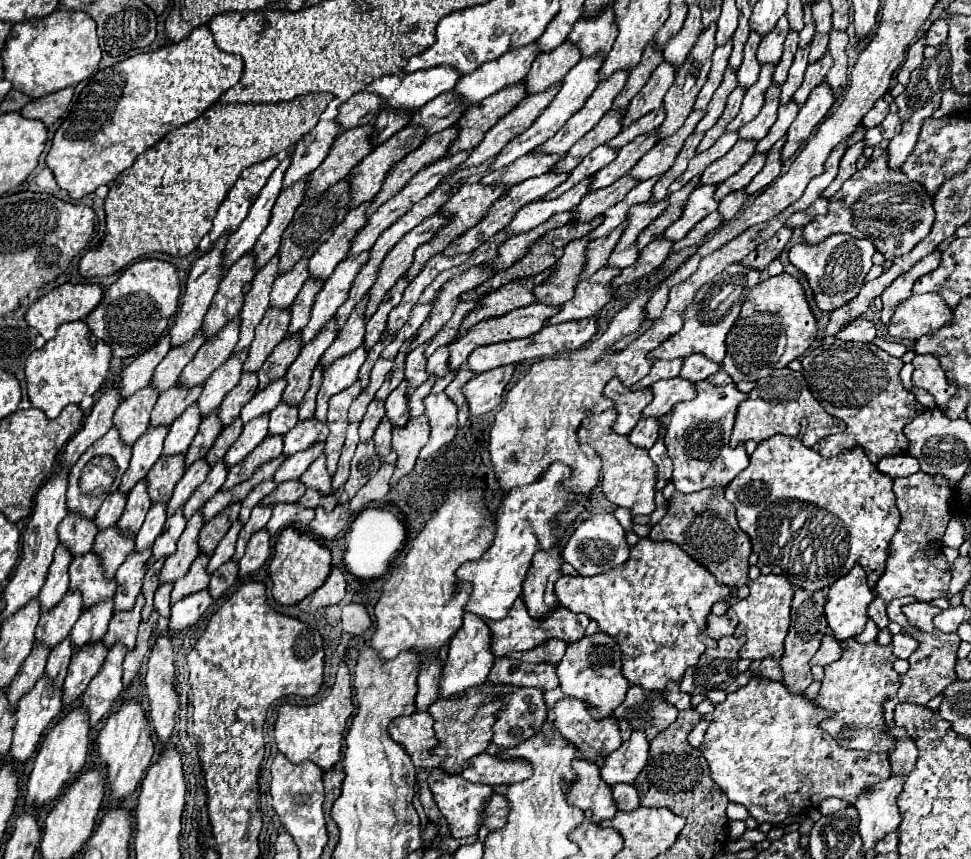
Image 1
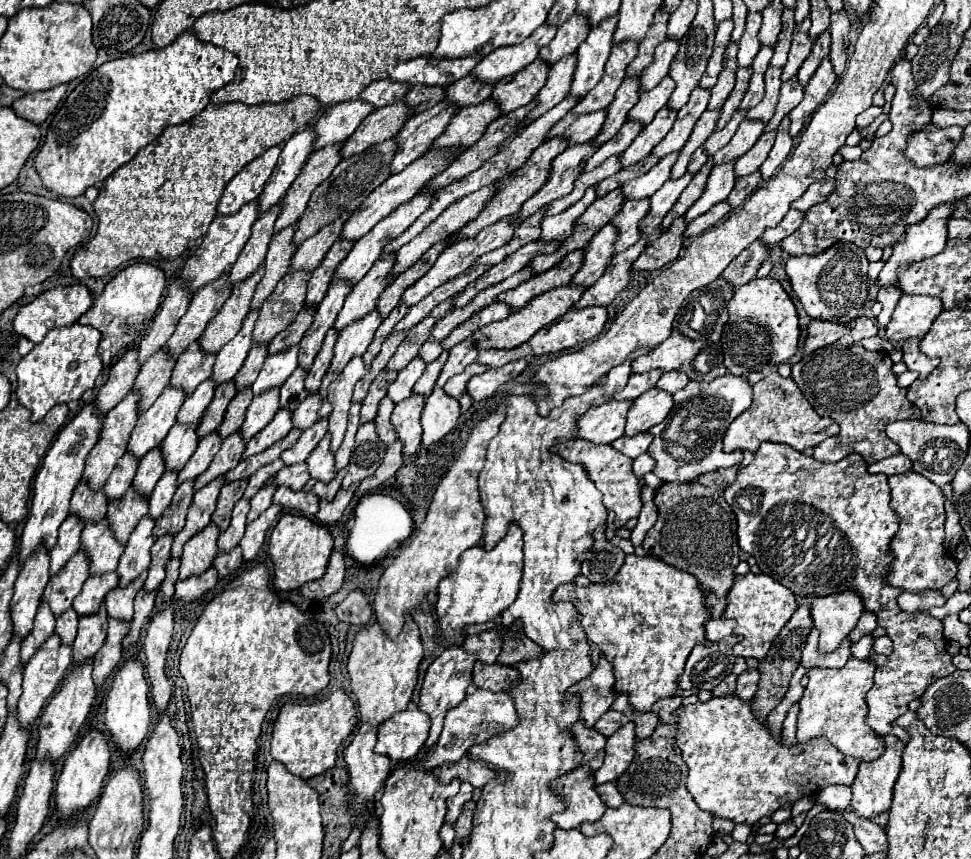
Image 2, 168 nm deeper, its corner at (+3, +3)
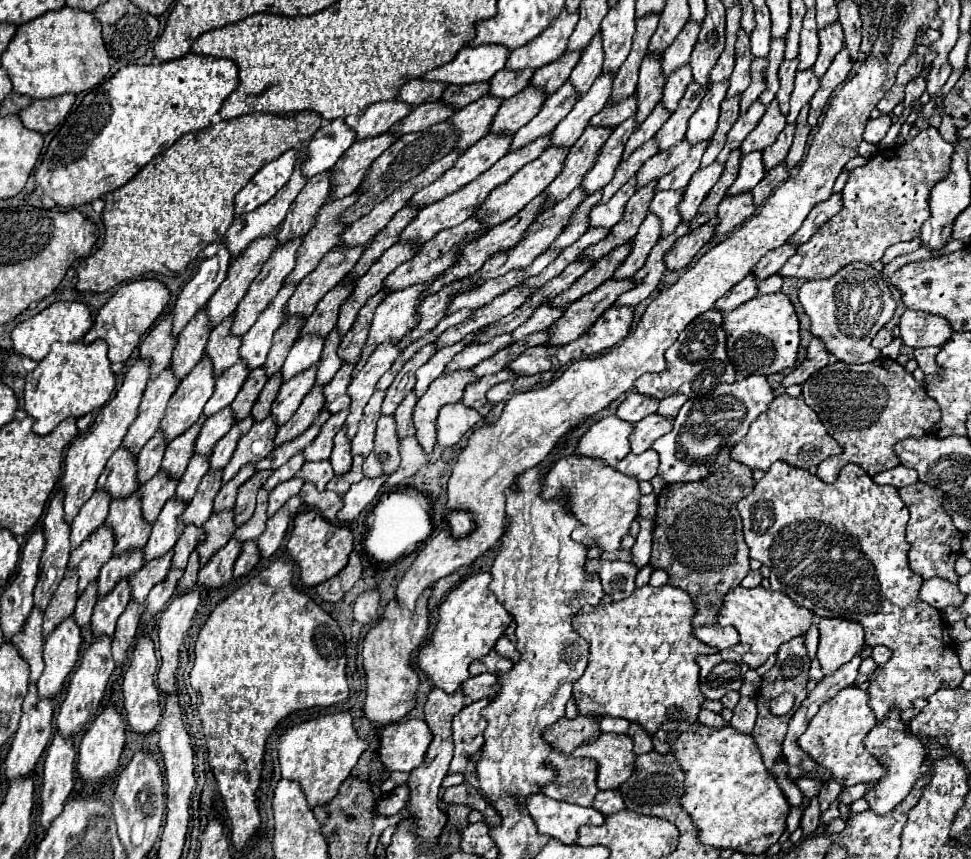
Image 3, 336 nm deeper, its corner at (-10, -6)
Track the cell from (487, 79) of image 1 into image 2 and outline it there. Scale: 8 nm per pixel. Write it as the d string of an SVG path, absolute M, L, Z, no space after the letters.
M544 23L540 29L536 29L536 33L532 33L532 37L528 37L528 41L512 47L498 47L496 51L492 51L474 67L472 75L480 83L490 83L490 85L502 81L504 77L516 75L520 69L528 67L538 57L538 51L544 45L548 45L554 39L554 35L556 27Z

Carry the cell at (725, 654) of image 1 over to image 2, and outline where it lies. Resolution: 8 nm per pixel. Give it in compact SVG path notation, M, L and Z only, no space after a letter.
M734 637L712 645L696 645L692 649L684 673L678 679L680 689L714 689L726 675L732 673Z

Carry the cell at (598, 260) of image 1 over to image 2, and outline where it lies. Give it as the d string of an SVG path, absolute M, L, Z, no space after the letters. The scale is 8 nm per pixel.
M648 199L624 201L620 213L616 213L616 217L612 217L612 221L610 221L610 225L614 225L618 231L618 237L614 241L614 253L628 249L630 245L634 245L640 239L638 223L642 221L644 213L648 213L648 209L650 209Z

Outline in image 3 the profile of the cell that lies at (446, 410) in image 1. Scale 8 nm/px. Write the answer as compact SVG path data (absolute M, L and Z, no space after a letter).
M463 402L443 406L437 418L437 444L443 448L455 446L479 420L481 416Z

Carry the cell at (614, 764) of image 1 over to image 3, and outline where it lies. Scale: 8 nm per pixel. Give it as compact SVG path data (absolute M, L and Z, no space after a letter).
M601 732L593 742L583 742L573 750L575 758L591 758L597 762L597 788L615 790L633 772L633 742L627 734Z

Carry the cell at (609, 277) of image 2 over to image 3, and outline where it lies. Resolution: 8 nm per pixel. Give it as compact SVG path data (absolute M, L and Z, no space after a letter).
M681 222L669 236L661 238L653 246L653 250L651 250L645 266L635 274L635 288L629 290L629 292L625 292L625 294L621 294L621 298L615 304L637 306L641 300L645 300L657 288L657 284L663 278L663 272L667 270L665 268L665 254L673 248L673 244L677 242L677 238L681 238L683 234L689 234L689 232L691 232L689 222Z

